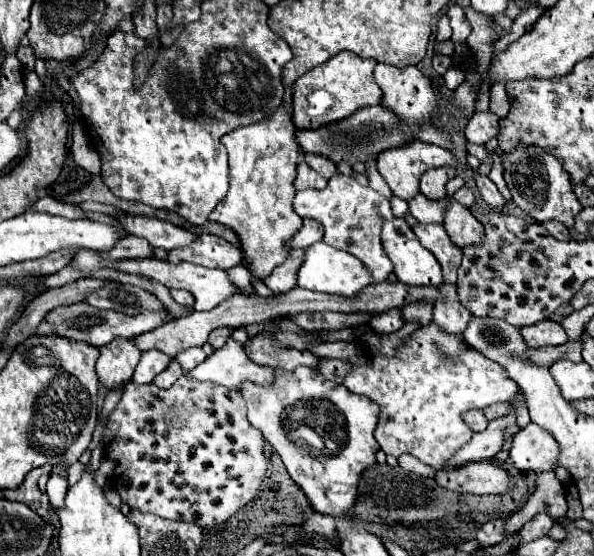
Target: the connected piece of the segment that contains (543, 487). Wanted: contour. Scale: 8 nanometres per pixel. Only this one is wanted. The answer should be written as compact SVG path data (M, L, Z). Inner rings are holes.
M554 471L548 473L538 473L536 475L536 489L534 493L528 497L526 505L516 511L514 515L510 515L506 519L506 537L514 535L516 531L522 529L522 525L526 521L530 521L536 513L540 511L548 511L554 519L564 517L566 515L566 497L564 497L564 487L562 483L556 479Z

